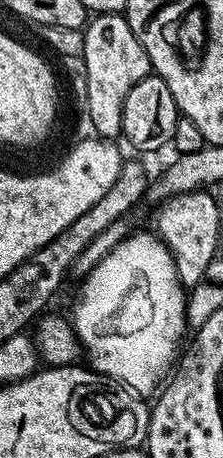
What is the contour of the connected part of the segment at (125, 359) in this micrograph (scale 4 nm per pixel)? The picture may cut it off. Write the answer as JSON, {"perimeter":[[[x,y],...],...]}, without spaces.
{"perimeter":[[[153,232],[150,233],[138,233],[135,237],[120,242],[87,275],[86,282],[82,285],[82,294],[78,297],[78,306],[75,307],[74,313],[72,312],[72,324],[78,332],[85,356],[86,353],[90,356],[89,368],[95,373],[113,377],[115,382],[123,386],[126,384],[128,388],[135,389],[138,393],[153,394],[159,388],[158,380],[171,372],[172,362],[179,356],[178,344],[182,341],[182,332],[187,332],[188,329],[186,322],[188,293],[178,280],[176,263],[170,249]]]}

